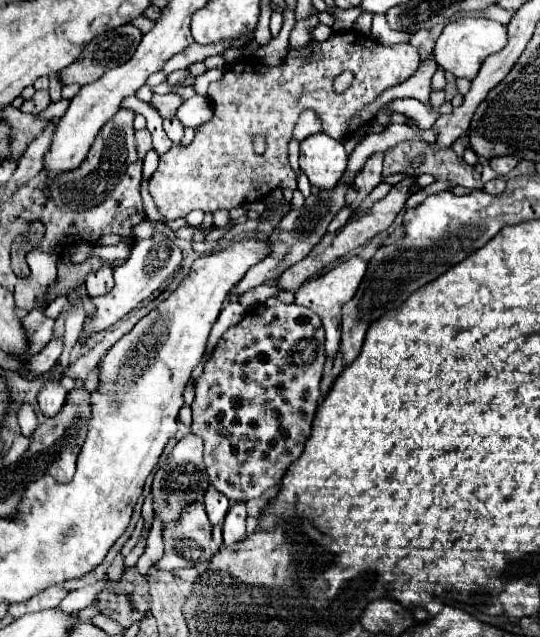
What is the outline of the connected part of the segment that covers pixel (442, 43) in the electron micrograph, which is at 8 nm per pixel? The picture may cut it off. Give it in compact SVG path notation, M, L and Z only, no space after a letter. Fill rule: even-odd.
M465 16L465 18L459 18L459 20L445 26L441 36L437 38L433 58L445 72L451 72L453 76L473 80L477 76L481 64L485 62L485 58L499 52L501 48L505 48L507 40L509 40L507 26L503 26L501 22L489 20L489 18L469 18L469 16Z

